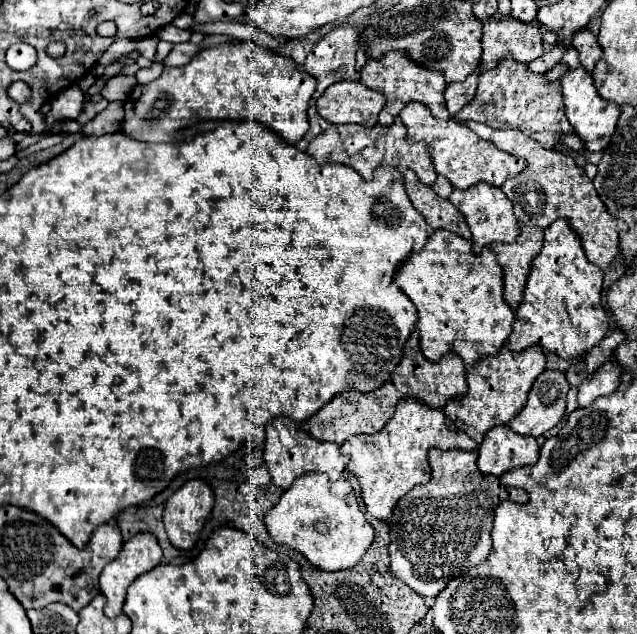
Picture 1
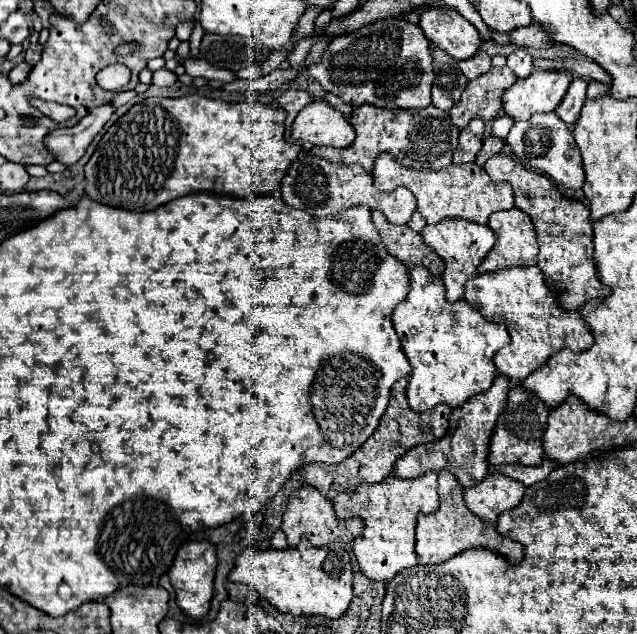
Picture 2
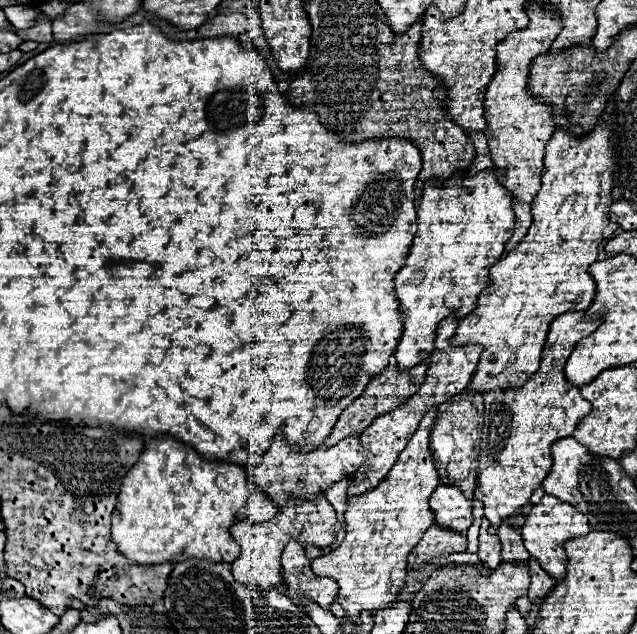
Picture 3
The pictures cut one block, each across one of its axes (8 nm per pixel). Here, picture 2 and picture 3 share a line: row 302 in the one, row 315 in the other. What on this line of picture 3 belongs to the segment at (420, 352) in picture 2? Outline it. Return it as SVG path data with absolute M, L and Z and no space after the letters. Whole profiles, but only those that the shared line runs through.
M494 168L484 170L476 176L456 174L442 184L436 184L434 178L426 182L418 210L418 232L410 248L410 254L406 256L404 266L398 270L394 278L396 296L400 302L400 318L402 318L402 338L394 352L394 360L400 370L410 370L414 364L428 360L434 348L436 326L446 316L462 320L474 312L478 296L482 294L484 288L492 284L490 268L502 258L506 242L512 238L514 232L514 220L516 216L512 212L510 192L498 182Z

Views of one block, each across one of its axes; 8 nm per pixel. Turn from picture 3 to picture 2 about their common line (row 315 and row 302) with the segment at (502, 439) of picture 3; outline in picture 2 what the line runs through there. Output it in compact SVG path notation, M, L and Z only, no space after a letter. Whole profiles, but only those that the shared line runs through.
M508 154L492 156L486 162L484 170L494 182L506 180L514 188L514 206L532 218L540 246L538 268L544 272L548 286L554 286L554 290L562 292L560 296L562 306L574 310L580 308L590 298L606 298L610 290L598 278L596 264L592 260L594 244L592 244L590 210L580 200L566 198L548 176L524 168Z

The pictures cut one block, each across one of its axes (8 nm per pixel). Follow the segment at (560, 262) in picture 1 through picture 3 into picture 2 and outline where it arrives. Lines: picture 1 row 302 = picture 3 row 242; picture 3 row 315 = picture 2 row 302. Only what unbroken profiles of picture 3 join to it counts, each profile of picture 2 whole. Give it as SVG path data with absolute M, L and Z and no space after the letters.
M538 266L504 268L500 272L476 274L466 282L464 300L468 300L486 320L504 322L508 328L510 344L496 352L494 364L498 372L510 376L512 382L526 380L562 348L586 350L594 344L592 330L580 316L582 312L562 308L558 296L560 294L546 284Z

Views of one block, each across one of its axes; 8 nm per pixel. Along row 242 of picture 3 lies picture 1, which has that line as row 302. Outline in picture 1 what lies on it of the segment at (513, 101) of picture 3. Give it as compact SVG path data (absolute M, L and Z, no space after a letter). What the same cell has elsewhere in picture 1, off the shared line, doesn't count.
M520 224L520 234L512 244L490 244L496 254L496 262L504 274L504 300L516 310L522 300L524 282L530 272L530 262L538 256L542 248L542 228L532 228Z

